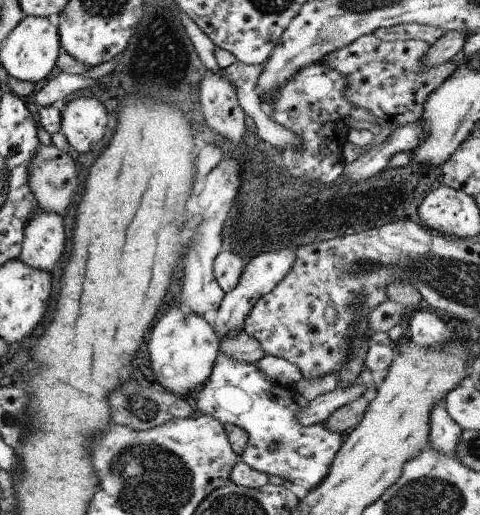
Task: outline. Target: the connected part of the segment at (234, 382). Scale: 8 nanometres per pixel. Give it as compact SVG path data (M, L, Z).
M219 353L217 360L213 365L213 370L209 380L193 394L197 406L203 415L211 415L217 418L223 425L235 424L247 432L248 442L241 454L240 460L245 462L247 466L251 466L253 470L262 472L263 474L275 474L289 480L295 485L302 486L308 492L319 486L324 478L327 478L329 469L335 455L344 441L344 436L335 434L331 430L325 430L325 421L318 425L304 427L297 420L297 412L305 406L306 401L300 398L293 387L281 386L281 384L273 384L259 368L257 363L247 364L247 362L239 362L227 354Z

